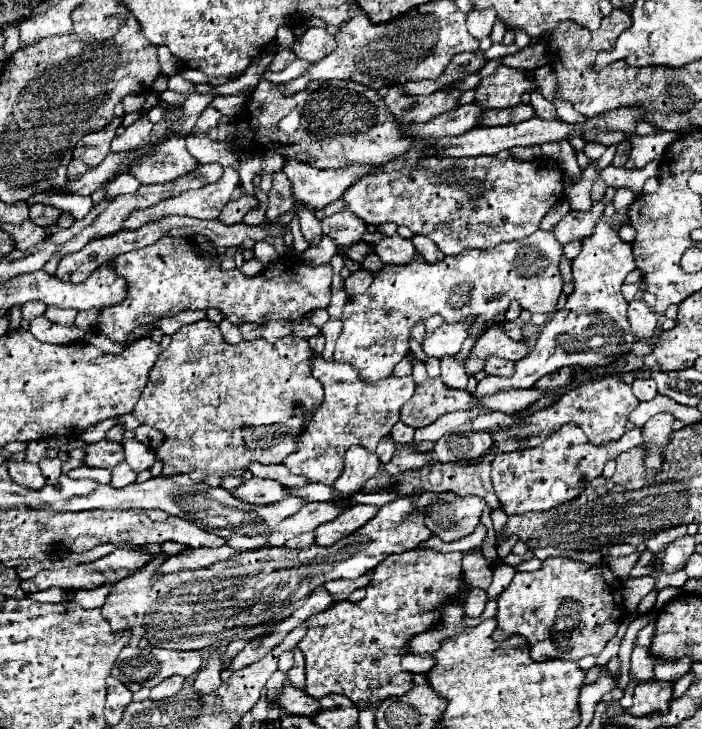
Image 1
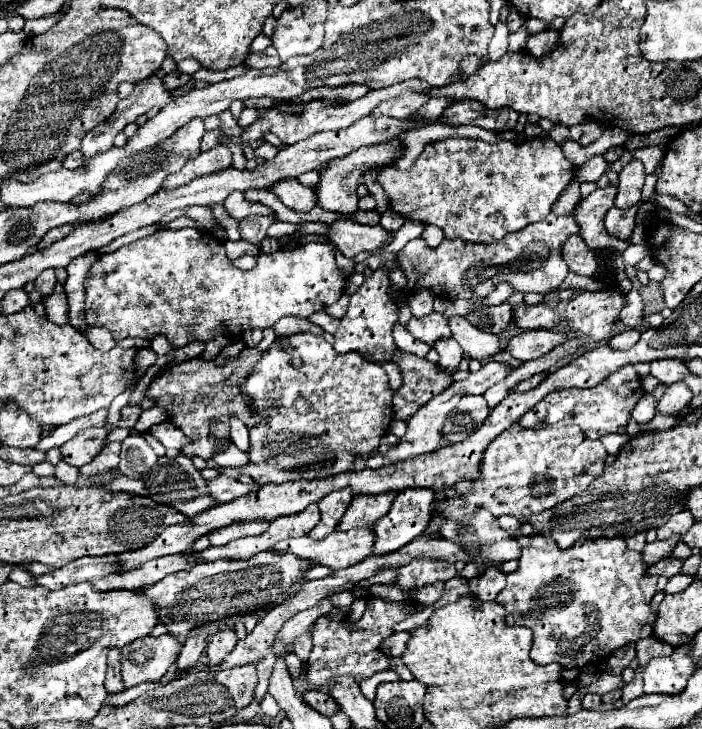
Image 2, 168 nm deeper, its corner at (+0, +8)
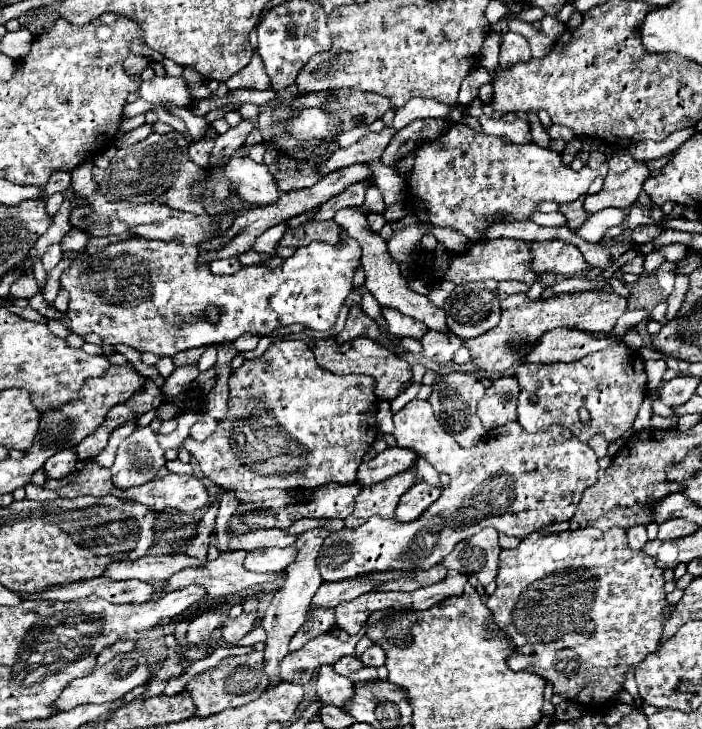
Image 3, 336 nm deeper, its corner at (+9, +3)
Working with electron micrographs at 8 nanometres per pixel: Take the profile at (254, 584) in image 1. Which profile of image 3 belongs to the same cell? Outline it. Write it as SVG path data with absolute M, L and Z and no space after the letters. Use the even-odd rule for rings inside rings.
M424 481L416 483L412 489L408 489L402 499L400 505L396 509L396 519L398 521L414 521L416 517L420 517L420 513L424 509L428 509L442 493L442 487L434 487L428 485Z

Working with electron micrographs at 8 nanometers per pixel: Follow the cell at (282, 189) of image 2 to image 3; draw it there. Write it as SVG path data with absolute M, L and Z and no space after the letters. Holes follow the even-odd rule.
M230 157L228 161L224 161L224 173L228 177L228 181L232 183L232 189L248 203L252 205L272 205L278 199L278 185L274 181L274 177L270 175L266 165L254 163L250 157Z

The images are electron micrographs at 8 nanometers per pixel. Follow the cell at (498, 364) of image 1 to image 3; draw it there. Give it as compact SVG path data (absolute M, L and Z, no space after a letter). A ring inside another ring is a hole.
M346 207L346 209L340 209L334 217L334 221L346 231L350 233L350 237L356 237L356 241L360 243L362 247L362 267L366 271L366 283L364 287L376 297L376 301L380 305L386 305L386 307L394 307L398 309L400 313L412 317L412 319L418 319L422 323L426 323L430 329L434 331L442 331L442 333L448 333L448 327L446 327L446 315L440 307L436 307L428 297L424 295L418 295L414 293L410 287L408 287L408 281L402 277L400 273L400 267L398 263L388 255L388 249L386 249L386 241L370 231L368 227L368 221L366 221L366 215L362 215L360 211L352 209L352 207Z

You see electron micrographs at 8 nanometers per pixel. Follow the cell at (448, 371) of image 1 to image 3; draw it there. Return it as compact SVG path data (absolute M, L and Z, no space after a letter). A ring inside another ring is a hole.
M428 329L426 335L422 337L422 347L428 359L444 365L444 363L450 363L452 355L462 347L462 339L456 337L454 333L440 333L440 331Z

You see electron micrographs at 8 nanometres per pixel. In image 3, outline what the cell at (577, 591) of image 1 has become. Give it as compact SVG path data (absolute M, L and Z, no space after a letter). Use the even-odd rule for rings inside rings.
M612 527L608 531L598 531L598 529L576 529L576 531L562 531L562 533L532 533L532 537L526 537L516 549L502 549L500 553L500 563L498 563L498 575L496 575L496 591L494 595L484 599L484 605L488 605L488 609L492 611L492 631L502 631L508 635L508 639L512 641L514 649L508 655L508 667L512 671L532 671L538 673L540 677L544 677L546 681L550 681L554 685L554 693L562 695L566 701L572 701L576 705L582 707L590 707L594 703L594 707L604 707L608 705L608 701L614 701L616 695L624 689L624 681L626 681L626 673L636 669L638 663L648 655L654 653L660 645L662 639L662 621L672 615L674 605L670 605L666 601L666 591L664 591L664 571L660 567L656 567L656 559L646 555L642 549L634 551L628 547L628 539L626 539L626 529L622 527ZM576 629L590 629L590 635L584 633L576 633Z

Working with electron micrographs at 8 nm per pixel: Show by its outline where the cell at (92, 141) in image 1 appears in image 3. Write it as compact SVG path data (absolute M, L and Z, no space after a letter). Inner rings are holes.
M170 75L142 81L140 97L152 105L162 103L162 101L174 101L180 107L188 107L192 101L188 81L184 77L170 77Z

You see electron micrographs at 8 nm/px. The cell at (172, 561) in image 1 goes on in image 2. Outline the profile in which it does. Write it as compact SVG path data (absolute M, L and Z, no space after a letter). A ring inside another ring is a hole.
M173 554L173 556L163 556L157 560L151 560L149 564L143 564L141 568L129 570L129 572L119 572L113 576L105 576L105 580L97 580L93 584L95 590L137 590L137 588L147 588L151 584L157 584L163 580L167 574L179 572L179 570L189 570L191 564L185 560L185 554Z

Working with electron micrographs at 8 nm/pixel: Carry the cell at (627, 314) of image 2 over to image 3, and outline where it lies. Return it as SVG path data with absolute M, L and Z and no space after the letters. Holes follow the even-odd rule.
M576 291L552 295L548 299L530 299L526 293L510 295L502 301L502 319L496 329L482 333L476 339L464 341L464 347L470 351L472 361L482 371L506 371L512 365L520 363L520 357L540 341L540 337L556 327L570 327L590 333L612 333L616 321L626 311L626 299L616 293L606 291Z

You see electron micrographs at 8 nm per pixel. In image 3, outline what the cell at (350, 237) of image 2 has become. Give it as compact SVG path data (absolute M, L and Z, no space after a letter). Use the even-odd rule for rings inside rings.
M327 220L300 225L296 229L288 229L284 233L284 237L280 239L280 245L284 245L284 247L290 247L290 245L300 247L307 246L308 243L313 241L326 241L330 245L336 245L338 243L338 235L340 235L340 227L335 226L337 224L333 220ZM324 226L326 228L332 227L332 229L322 229Z

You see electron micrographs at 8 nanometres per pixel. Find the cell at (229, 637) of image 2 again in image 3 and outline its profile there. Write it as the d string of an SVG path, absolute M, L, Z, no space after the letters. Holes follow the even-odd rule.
M254 611L254 613L242 613L240 617L234 619L227 618L220 628L221 641L223 640L222 644L227 644L227 646L235 645L246 633L252 631L256 619L260 619L258 611Z

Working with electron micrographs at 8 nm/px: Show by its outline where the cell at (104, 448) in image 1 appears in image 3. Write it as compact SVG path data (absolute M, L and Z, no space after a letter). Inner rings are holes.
M74 447L60 449L60 453L56 453L56 457L50 457L44 463L42 469L44 469L48 479L64 479L64 477L68 477L76 469L76 449Z

